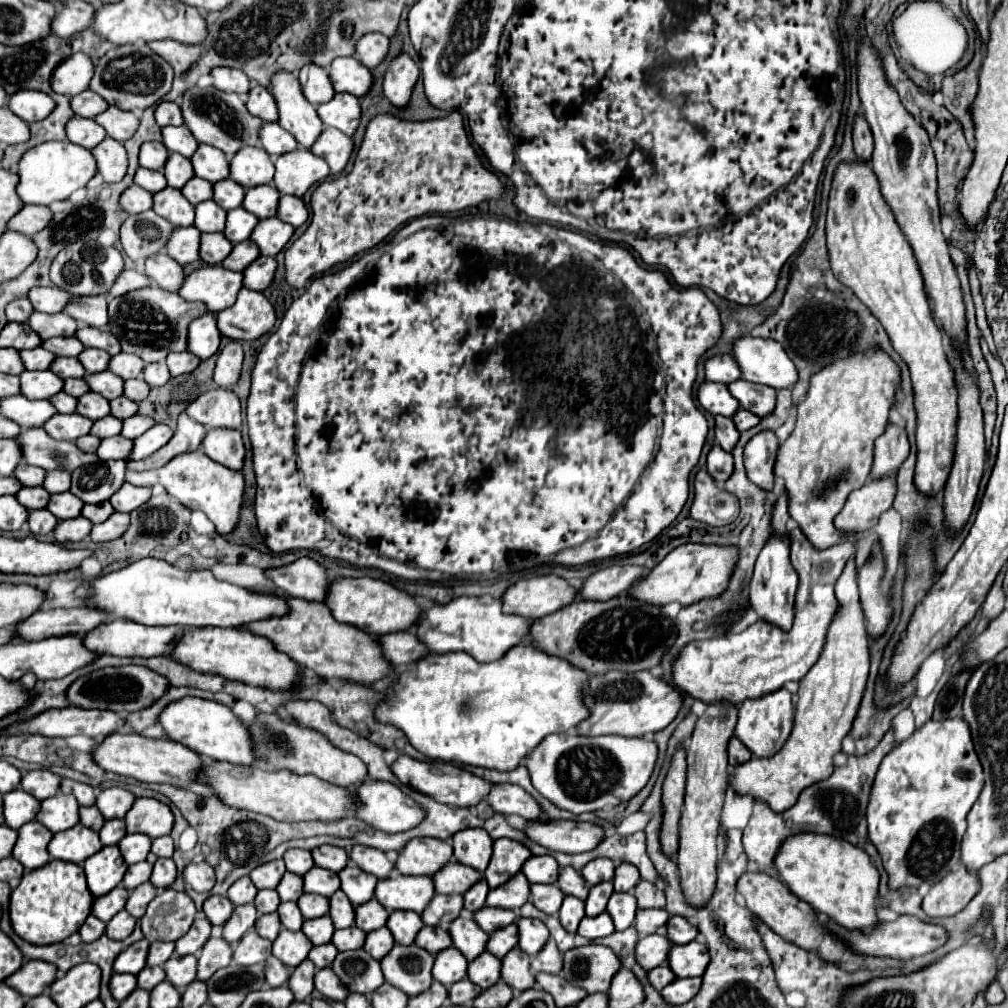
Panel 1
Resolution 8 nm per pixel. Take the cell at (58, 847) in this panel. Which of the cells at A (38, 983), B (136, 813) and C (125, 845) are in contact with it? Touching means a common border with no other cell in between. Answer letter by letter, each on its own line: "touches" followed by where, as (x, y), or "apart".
A: apart
B: apart
C: apart

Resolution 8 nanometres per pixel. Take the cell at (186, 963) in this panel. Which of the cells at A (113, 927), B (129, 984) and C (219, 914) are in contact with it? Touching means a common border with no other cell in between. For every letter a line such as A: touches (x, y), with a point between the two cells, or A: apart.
A: apart
B: apart
C: apart

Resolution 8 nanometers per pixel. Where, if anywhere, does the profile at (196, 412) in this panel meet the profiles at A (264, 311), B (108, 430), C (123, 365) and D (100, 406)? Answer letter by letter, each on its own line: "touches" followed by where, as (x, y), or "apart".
A: apart
B: apart
C: apart
D: apart

